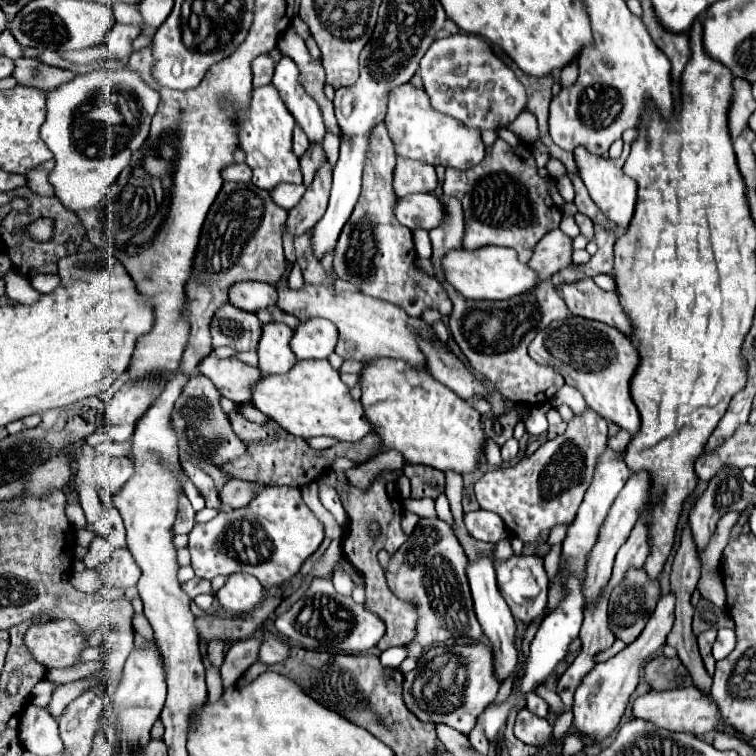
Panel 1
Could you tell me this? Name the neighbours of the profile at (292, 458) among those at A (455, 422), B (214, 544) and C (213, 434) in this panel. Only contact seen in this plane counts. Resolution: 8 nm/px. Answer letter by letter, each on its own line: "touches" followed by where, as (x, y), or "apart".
A: touches (379, 438)
B: touches (281, 485)
C: touches (237, 437)

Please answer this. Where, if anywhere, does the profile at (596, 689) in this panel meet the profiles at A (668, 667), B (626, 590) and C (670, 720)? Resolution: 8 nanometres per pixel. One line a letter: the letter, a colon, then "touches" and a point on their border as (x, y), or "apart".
A: touches (645, 665)
B: touches (646, 623)
C: touches (629, 702)

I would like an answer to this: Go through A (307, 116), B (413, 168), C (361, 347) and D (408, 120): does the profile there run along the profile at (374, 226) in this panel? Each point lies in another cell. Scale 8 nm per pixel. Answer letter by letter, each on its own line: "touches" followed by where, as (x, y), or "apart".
A: apart
B: touches (392, 175)
C: touches (388, 302)
D: touches (390, 138)

